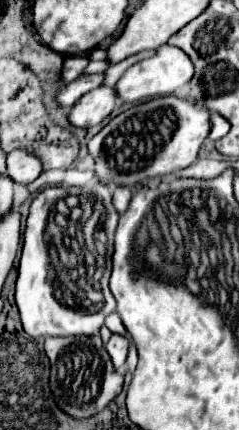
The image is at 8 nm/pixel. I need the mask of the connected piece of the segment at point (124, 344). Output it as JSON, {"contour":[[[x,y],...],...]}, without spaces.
{"contour":[[[113,334],[113,336],[109,338],[109,342],[105,344],[105,350],[109,352],[115,370],[121,370],[121,368],[125,366],[127,348],[129,348],[129,340],[127,340],[125,336],[119,336],[119,334]]]}

